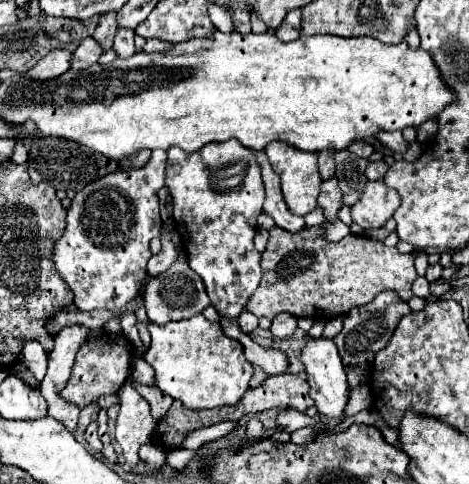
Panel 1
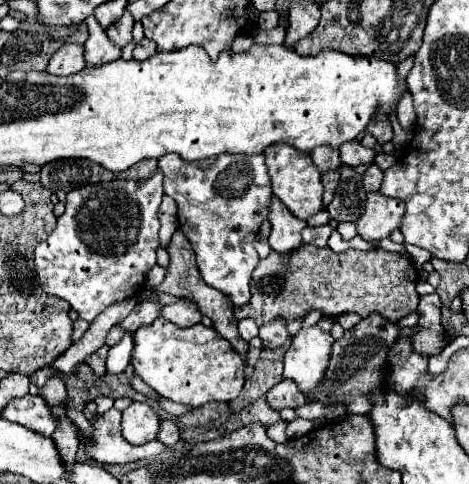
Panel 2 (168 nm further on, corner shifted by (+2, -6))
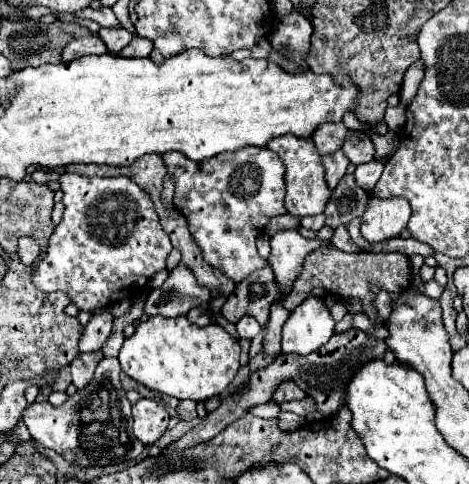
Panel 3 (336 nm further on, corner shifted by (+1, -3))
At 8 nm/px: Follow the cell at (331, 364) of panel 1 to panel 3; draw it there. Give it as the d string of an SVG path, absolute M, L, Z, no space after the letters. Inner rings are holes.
M310 296L306 298L298 308L294 308L290 312L290 318L286 320L286 324L282 326L282 352L284 354L300 354L306 356L314 350L318 350L322 344L326 344L326 340L334 334L334 320L330 316L330 310L326 308L324 300L318 296Z

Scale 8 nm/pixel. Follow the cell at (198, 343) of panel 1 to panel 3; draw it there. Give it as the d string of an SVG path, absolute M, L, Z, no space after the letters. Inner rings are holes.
M150 316L136 326L134 336L124 340L118 362L122 370L146 388L178 400L204 402L220 394L240 368L240 344L220 326L196 326L186 316Z

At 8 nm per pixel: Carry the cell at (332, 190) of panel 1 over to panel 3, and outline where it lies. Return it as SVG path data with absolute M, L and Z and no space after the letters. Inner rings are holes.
M336 150L334 154L322 156L322 164L326 168L326 182L334 190L336 184L340 182L340 178L346 174L346 168L348 168L350 162L346 160L346 156L344 156L342 150Z

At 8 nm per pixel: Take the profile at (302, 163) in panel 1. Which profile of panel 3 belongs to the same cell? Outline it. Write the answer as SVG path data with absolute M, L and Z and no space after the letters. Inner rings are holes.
M278 136L272 138L266 148L276 152L286 166L286 210L298 218L322 214L332 192L324 180L324 166L320 162L320 154L316 152L314 142L310 138Z

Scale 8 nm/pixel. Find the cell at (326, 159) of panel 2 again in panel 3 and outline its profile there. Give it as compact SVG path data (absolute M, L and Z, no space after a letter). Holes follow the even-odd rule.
M340 122L340 124L322 124L322 128L316 128L316 132L312 134L312 140L318 148L320 156L332 154L338 148L342 148L344 140L346 140L348 128Z

